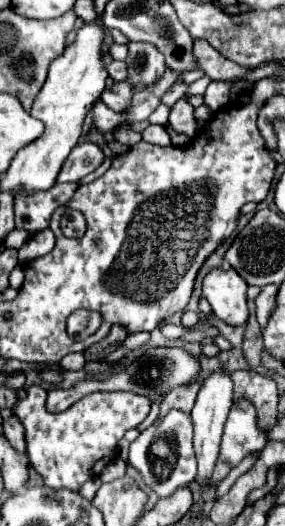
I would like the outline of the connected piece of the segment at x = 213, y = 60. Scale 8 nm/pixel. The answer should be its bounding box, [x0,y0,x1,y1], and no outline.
[194,40,250,80]

